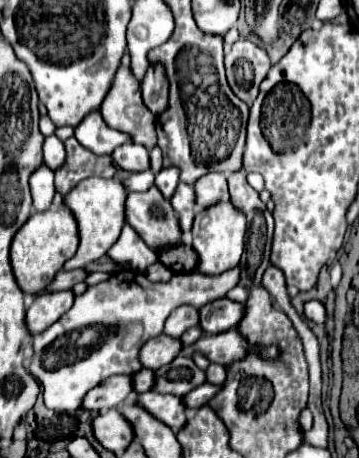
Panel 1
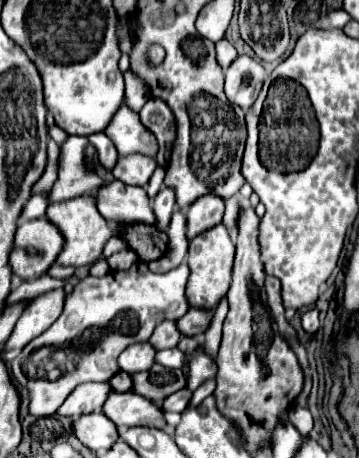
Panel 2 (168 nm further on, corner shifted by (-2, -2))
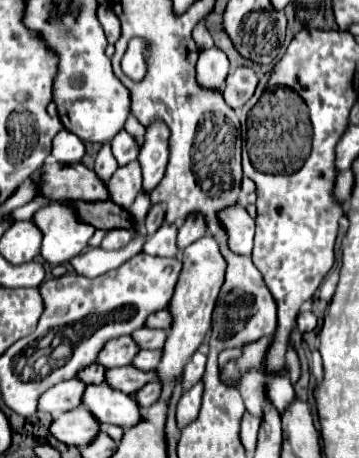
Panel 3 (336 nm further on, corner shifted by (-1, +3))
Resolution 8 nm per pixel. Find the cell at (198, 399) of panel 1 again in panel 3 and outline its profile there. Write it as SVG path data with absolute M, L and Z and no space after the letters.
M159 381L145 385L145 387L135 395L135 399L137 399L139 407L141 407L143 411L145 411L147 407L151 407L151 403L155 403L155 399L159 399L159 391L161 391Z

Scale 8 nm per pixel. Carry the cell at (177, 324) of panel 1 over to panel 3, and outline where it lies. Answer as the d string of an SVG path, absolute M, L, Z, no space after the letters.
M141 327L131 337L135 339L135 343L141 349L161 349L163 343L165 343L165 339L167 339L167 331L163 331L163 329L151 329L151 327Z

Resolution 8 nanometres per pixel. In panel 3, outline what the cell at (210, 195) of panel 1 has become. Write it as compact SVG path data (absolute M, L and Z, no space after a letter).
M191 215L191 219L185 219L183 225L179 227L177 235L177 245L183 251L187 245L197 241L207 233L207 223L203 223L203 215Z

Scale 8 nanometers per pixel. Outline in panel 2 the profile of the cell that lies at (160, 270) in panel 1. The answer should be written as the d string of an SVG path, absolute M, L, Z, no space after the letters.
M182 212L172 214L166 234L168 234L170 248L166 250L166 254L160 260L148 264L148 266L152 266L154 272L166 272L166 270L172 270L174 266L178 266L180 262L184 262L184 256L188 250L188 238L186 238L186 218Z

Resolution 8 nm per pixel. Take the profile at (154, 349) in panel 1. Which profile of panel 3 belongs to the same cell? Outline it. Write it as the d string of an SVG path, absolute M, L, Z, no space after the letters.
M119 337L119 339L109 341L103 347L103 351L99 353L97 363L101 363L107 369L123 367L123 365L131 365L137 353L139 353L139 347L131 337Z

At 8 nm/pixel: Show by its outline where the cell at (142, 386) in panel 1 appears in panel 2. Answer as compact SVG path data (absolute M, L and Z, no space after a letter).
M116 372L116 376L112 376L108 380L108 384L116 392L128 392L128 390L132 390L132 380L130 380L130 374L126 374L126 372Z

